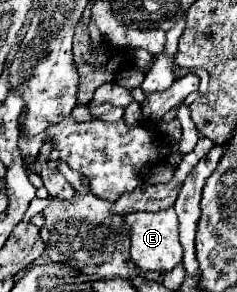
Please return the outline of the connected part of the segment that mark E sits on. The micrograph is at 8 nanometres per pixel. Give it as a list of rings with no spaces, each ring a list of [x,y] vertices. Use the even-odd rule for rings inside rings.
[[[175,209],[157,213],[135,211],[125,215],[125,225],[131,229],[131,259],[141,271],[171,271],[183,259],[183,247],[179,243],[179,221]]]

